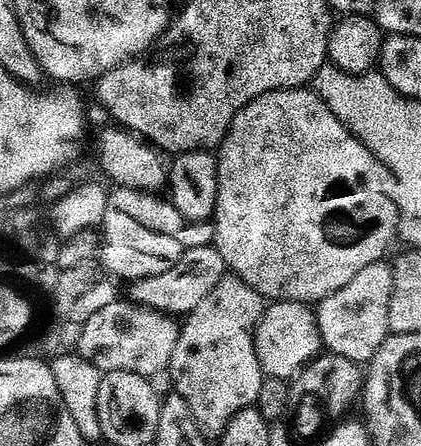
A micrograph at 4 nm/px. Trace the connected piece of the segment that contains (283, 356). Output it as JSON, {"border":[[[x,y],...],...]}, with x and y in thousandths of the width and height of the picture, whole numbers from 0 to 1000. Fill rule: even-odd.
{"border":[[[689,673],[641,679],[627,693],[620,722],[606,738],[606,751],[620,827],[641,852],[679,857],[696,852],[767,789],[753,704],[732,682],[703,682]]]}

